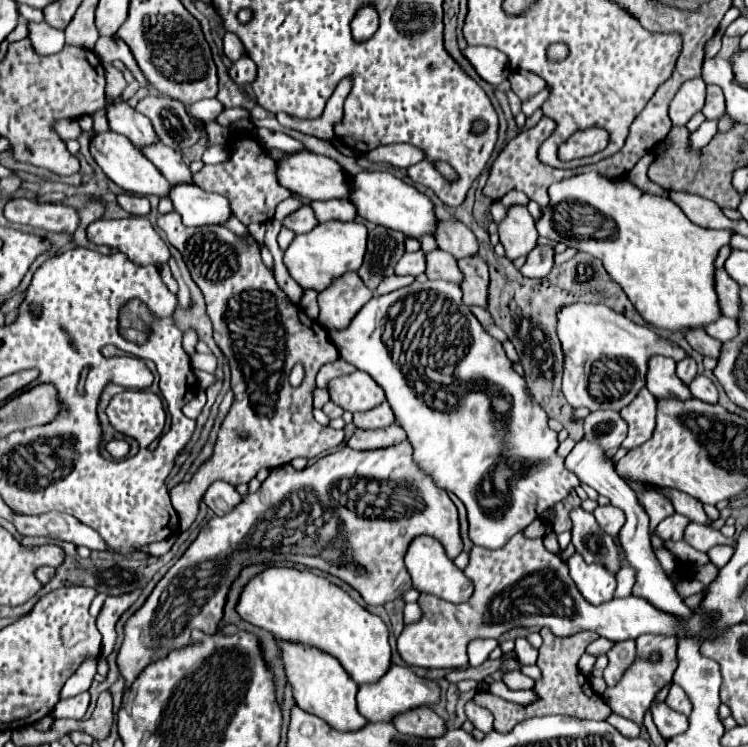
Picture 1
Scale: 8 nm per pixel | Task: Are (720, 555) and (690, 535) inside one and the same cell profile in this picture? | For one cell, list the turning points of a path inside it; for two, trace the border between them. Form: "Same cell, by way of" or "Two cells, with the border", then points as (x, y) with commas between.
Two cells, with the border (707, 553), (710, 551), (710, 548), (719, 545), (735, 547)

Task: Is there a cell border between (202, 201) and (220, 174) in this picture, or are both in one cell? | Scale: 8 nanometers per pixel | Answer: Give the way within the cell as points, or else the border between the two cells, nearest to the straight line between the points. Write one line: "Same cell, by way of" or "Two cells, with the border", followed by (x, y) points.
Two cells, with the border (192, 183), (206, 192), (225, 196), (228, 199), (233, 215)

